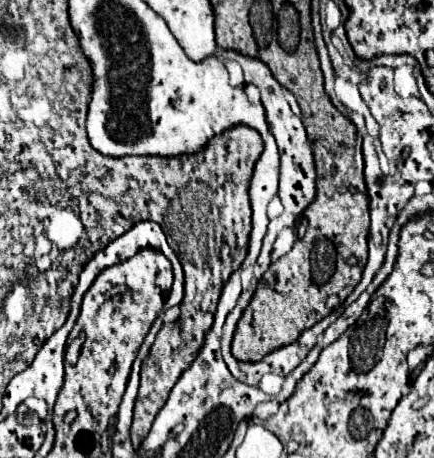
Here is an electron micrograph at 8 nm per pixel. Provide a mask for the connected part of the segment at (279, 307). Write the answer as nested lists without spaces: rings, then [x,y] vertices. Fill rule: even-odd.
[[[315,218],[309,222],[311,224],[305,238],[299,238],[289,254],[281,256],[277,262],[269,266],[269,270],[263,274],[253,294],[251,308],[247,306],[243,310],[243,316],[233,336],[233,356],[237,360],[259,362],[269,352],[293,344],[301,336],[301,332],[305,332],[331,312],[325,306],[327,298],[333,294],[339,296],[341,290],[345,290],[345,286],[349,284],[349,280],[351,282],[355,280],[351,278],[353,272],[349,272],[351,266],[345,266],[337,256],[337,246],[331,244],[331,236],[327,238],[325,234],[321,236],[315,234],[319,222]],[[313,248],[315,248],[315,268],[311,264]]]

